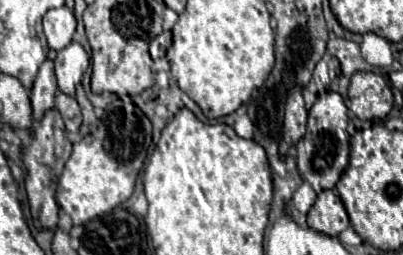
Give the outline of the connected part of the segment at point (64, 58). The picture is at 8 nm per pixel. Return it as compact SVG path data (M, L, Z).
M73 41L65 49L61 49L55 59L55 75L57 75L59 91L73 97L77 83L81 81L87 67L89 67L89 57L81 47L81 43Z

